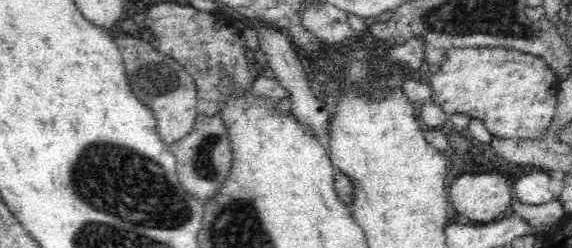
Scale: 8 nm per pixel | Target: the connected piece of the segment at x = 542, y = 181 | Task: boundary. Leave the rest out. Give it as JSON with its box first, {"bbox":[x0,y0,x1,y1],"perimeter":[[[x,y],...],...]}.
{"bbox":[512,170,554,206],"perimeter":[[[542,170],[528,173],[518,178],[512,185],[513,194],[524,204],[540,206],[554,199],[550,191],[550,176]]]}

